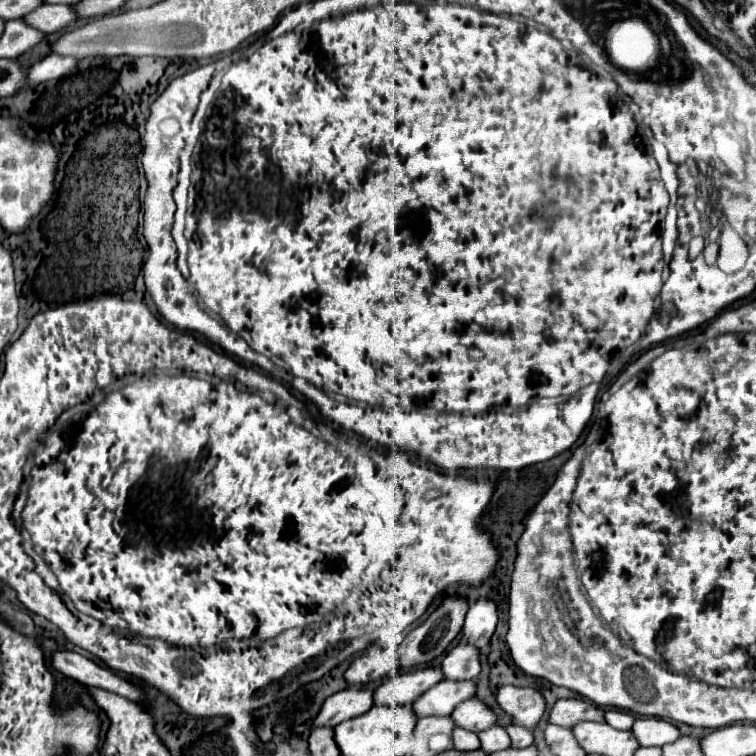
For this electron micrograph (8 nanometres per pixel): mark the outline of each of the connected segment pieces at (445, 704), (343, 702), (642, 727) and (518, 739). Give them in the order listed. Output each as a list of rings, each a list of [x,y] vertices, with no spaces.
[[[441,680],[433,688],[429,688],[421,698],[411,704],[411,710],[417,718],[427,716],[449,716],[457,704],[475,694],[475,682],[469,684],[453,684],[451,680]]]
[[[345,688],[325,700],[319,714],[313,720],[313,728],[327,726],[335,728],[337,724],[365,714],[373,706],[373,692],[359,688]]]
[[[637,718],[631,732],[641,746],[665,746],[681,736],[671,722],[661,718]]]
[[[515,724],[507,726],[507,734],[511,738],[513,748],[527,748],[533,744],[533,734],[525,732],[525,728],[515,728]]]

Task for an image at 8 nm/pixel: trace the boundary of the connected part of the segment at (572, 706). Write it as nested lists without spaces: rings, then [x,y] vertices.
[[[581,698],[557,700],[549,710],[549,724],[557,724],[563,728],[573,728],[577,722],[585,720],[603,722],[603,710]]]

